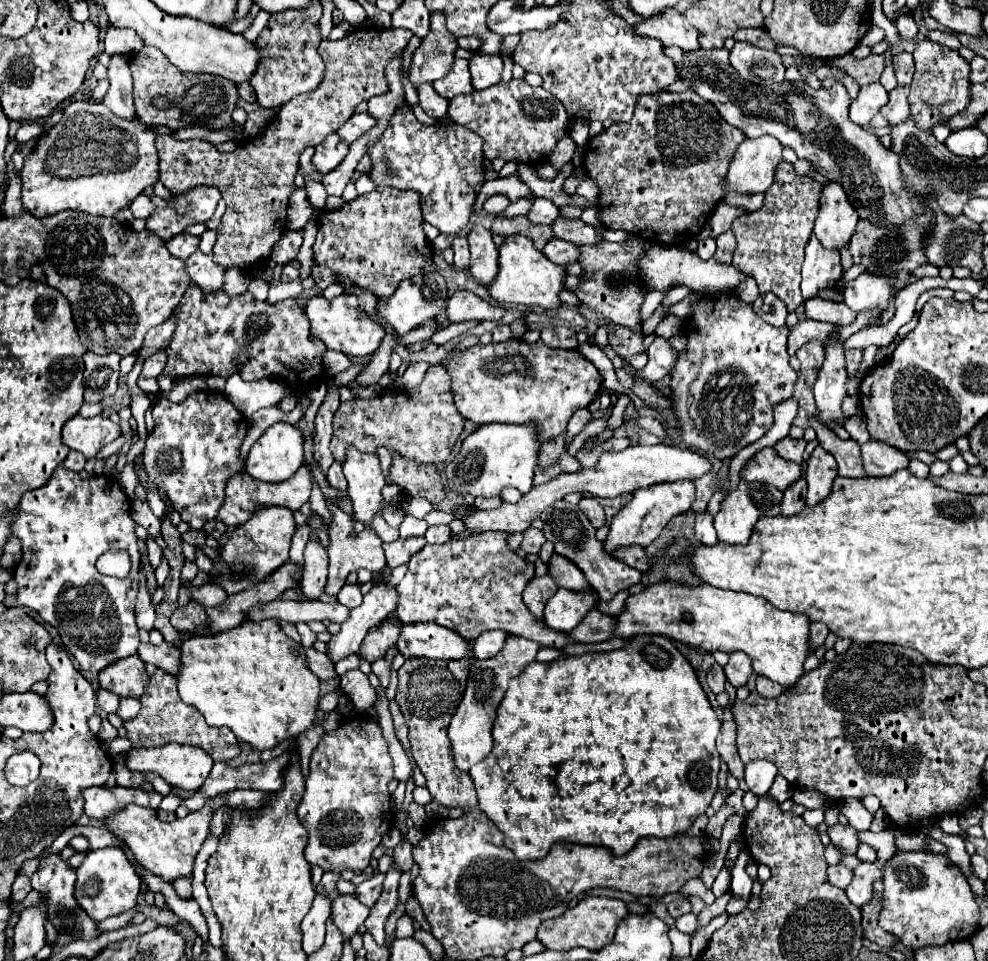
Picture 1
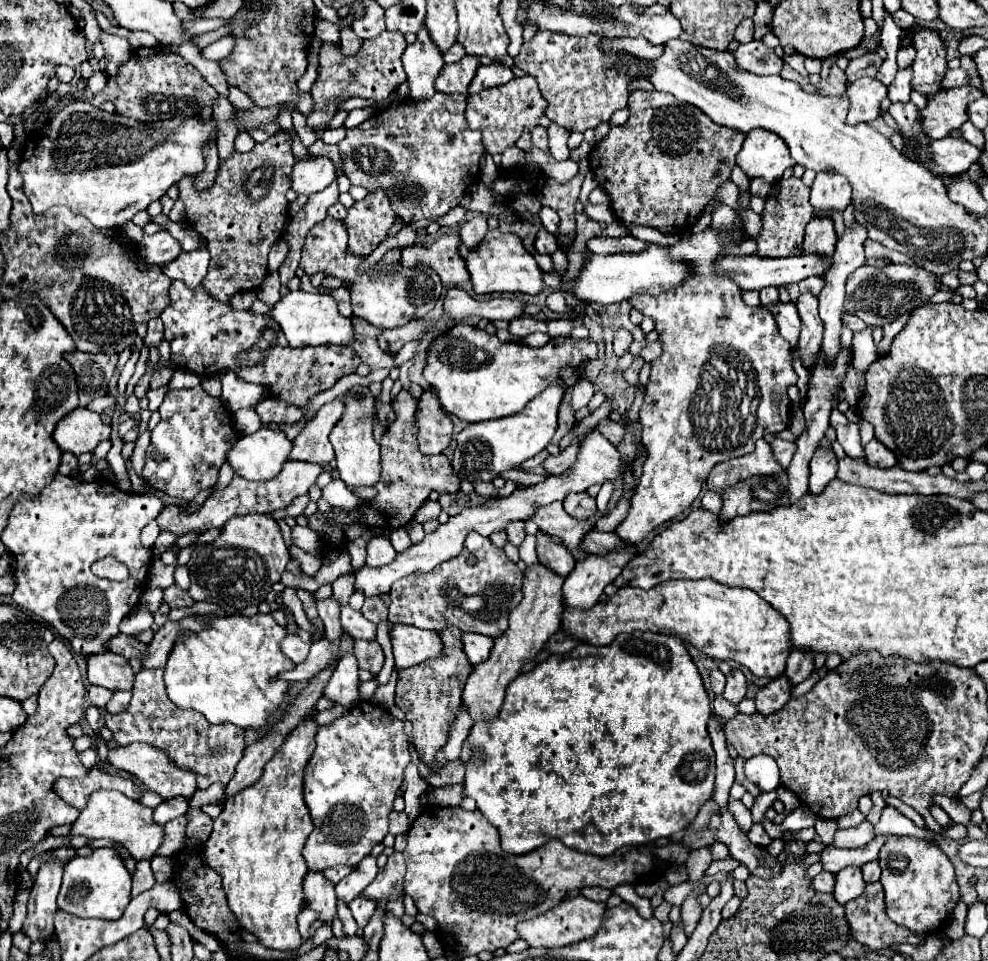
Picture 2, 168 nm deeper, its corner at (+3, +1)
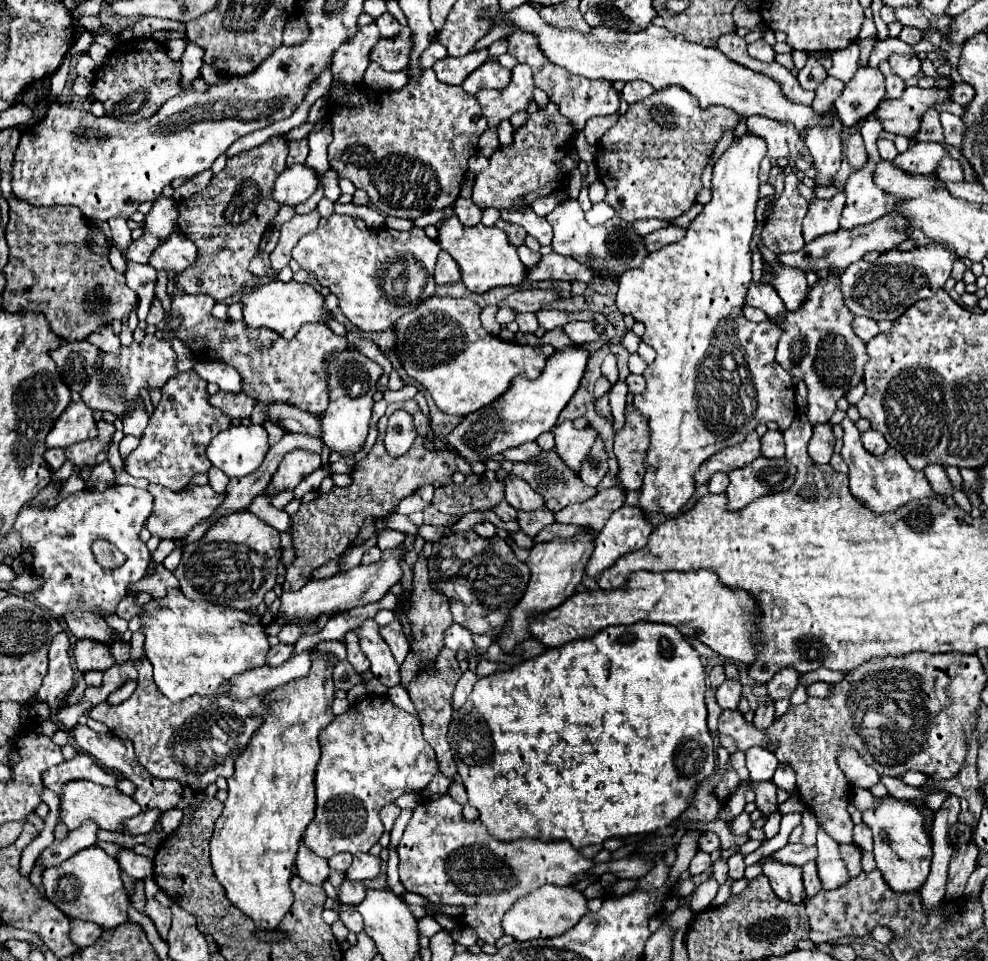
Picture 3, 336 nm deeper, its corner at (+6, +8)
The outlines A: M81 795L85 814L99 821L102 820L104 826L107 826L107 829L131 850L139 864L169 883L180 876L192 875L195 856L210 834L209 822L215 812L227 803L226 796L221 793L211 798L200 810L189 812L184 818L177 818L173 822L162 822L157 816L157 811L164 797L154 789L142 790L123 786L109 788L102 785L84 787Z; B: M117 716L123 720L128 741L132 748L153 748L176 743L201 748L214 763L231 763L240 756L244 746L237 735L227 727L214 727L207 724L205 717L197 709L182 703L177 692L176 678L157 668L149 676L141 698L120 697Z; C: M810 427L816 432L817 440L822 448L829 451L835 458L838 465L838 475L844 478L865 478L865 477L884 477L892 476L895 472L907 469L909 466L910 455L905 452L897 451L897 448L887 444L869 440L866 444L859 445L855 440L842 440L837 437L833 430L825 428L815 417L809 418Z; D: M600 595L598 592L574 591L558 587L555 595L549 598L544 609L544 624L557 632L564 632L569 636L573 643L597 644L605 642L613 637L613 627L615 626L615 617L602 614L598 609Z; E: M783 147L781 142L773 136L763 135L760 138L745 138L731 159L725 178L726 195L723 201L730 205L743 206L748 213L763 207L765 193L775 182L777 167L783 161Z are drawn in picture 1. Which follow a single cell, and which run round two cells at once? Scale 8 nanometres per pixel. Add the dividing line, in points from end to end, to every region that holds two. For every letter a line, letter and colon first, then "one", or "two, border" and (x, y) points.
A: two, border (157, 810), (136, 803), (129, 803), (120, 809), (110, 812), (102, 821)
B: two, border (138, 698), (140, 704), (138, 711), (134, 716), (124, 721)
C: two, border (860, 445), (862, 466), (868, 476)
D: two, border (596, 607), (593, 607), (576, 626), (565, 632)
E: two, border (727, 192), (735, 190), (739, 192), (761, 191), (763, 193)

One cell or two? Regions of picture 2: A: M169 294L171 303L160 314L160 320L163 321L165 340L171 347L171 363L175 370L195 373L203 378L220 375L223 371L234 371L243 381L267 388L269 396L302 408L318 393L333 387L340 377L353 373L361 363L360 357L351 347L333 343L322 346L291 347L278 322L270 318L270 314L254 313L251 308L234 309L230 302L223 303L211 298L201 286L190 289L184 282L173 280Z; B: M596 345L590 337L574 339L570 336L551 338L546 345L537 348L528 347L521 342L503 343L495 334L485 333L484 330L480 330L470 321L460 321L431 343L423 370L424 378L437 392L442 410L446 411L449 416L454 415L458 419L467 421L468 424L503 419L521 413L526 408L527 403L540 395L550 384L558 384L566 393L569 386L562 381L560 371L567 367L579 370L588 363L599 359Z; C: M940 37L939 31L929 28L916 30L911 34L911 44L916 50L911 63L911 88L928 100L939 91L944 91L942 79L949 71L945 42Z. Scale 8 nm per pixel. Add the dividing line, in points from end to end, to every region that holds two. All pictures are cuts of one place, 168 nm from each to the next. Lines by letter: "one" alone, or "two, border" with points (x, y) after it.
A: one
B: one
C: one

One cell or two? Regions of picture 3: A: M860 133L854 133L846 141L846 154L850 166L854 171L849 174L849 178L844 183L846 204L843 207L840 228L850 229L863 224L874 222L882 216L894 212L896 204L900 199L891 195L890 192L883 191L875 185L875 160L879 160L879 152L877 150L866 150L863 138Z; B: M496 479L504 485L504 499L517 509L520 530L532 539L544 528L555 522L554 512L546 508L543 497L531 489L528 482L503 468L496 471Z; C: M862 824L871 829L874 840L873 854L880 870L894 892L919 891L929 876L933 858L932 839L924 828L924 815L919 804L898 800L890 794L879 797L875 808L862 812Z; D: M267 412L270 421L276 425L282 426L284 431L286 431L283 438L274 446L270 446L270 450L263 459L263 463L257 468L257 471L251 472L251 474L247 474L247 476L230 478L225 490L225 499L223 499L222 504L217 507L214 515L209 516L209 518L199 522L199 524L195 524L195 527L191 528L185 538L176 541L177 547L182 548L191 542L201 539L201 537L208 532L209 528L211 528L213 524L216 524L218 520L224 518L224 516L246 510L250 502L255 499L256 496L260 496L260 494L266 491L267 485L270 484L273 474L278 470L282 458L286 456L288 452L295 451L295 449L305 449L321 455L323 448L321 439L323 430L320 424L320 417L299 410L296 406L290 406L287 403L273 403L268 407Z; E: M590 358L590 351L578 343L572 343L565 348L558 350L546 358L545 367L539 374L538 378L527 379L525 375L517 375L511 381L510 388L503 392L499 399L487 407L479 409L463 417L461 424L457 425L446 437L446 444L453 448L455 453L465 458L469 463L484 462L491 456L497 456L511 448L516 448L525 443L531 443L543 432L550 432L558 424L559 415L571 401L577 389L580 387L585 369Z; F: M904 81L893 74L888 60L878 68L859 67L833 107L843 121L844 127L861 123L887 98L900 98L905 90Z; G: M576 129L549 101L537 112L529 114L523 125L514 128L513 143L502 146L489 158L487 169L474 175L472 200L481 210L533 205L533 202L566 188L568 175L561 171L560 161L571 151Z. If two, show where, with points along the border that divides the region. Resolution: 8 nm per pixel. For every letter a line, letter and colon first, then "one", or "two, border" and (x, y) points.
A: two, border (866, 150), (868, 161), (861, 168), (854, 170)
B: two, border (545, 508), (531, 510), (518, 510)
C: one
D: two, border (286, 432), (307, 433), (320, 438)
E: one
F: two, border (878, 67), (884, 76), (886, 96)
G: one

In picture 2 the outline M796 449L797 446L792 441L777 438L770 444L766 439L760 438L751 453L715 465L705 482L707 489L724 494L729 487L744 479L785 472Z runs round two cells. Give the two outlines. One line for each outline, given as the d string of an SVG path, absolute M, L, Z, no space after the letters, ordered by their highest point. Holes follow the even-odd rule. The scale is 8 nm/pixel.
M760 438L751 453L715 465L705 484L708 490L724 494L729 487L744 479L774 476L782 472L785 472L785 468L776 461L771 444L766 439Z
M777 438L771 442L771 447L776 461L780 463L782 468L788 468L788 464L791 463L797 449L795 443L792 441L784 441L784 439Z

